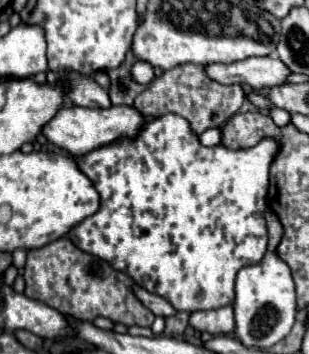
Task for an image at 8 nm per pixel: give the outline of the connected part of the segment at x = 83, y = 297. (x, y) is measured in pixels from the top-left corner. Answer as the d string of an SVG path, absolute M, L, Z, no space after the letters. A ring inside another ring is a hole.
M68 237L56 239L40 249L26 251L26 267L24 267L26 289L24 295L30 299L38 299L62 315L72 315L84 321L92 321L96 317L108 317L114 323L124 323L128 327L140 325L150 327L154 321L154 313L148 311L134 295L134 281L128 275L120 275L120 271L112 271L108 263L96 259L80 251Z

